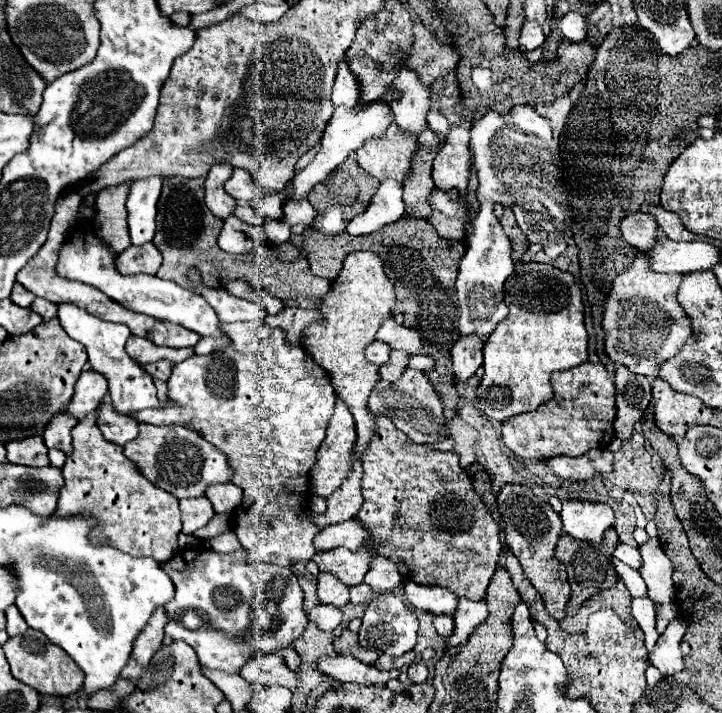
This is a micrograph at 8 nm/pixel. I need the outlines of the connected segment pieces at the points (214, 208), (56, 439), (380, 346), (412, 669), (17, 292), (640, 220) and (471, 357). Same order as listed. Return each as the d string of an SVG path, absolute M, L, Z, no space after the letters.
M216 163L212 165L208 177L206 177L206 205L210 207L210 211L220 217L226 219L234 207L236 207L236 199L232 199L232 195L228 195L224 191L224 183L230 179L234 167L230 163Z
M62 411L60 415L54 415L52 423L48 423L48 427L44 429L44 443L48 447L58 447L62 449L66 455L72 451L72 437L70 437L70 431L72 427L76 425L76 417L74 415L68 415L68 411Z
M374 341L366 349L366 359L372 361L372 363L376 363L376 365L388 363L388 355L390 355L390 345L384 343L384 341Z
M414 663L408 667L408 677L412 683L424 683L428 679L428 667L424 663Z
M16 283L14 289L12 289L10 299L12 299L16 305L20 305L20 307L30 307L32 301L34 301L34 295L32 295L32 291L28 291L26 287L20 287L20 283Z
M636 211L624 217L620 223L620 231L624 241L636 247L638 251L648 251L648 247L654 247L658 239L656 219L652 219L652 215L642 211Z
M464 335L452 347L452 371L456 381L466 381L482 365L482 345L478 335Z

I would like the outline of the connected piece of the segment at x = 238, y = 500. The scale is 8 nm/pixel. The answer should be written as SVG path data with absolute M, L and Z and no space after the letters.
M218 483L218 485L210 485L206 489L206 497L214 505L216 513L232 515L238 509L238 505L242 505L244 493L234 483Z

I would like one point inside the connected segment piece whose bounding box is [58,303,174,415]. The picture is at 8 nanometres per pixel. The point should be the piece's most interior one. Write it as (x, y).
(131, 389)

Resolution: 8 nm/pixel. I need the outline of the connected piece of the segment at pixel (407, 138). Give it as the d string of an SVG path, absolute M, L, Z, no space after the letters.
M396 123L388 127L384 137L368 141L356 151L360 167L378 181L396 179L402 187L412 171L412 153L418 149L416 135L404 135Z

